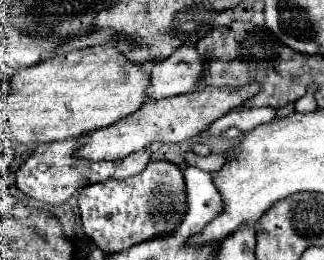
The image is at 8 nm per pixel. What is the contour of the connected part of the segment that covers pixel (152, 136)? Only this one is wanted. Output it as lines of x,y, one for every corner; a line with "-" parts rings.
242,85
242,87
202,87
188,95
176,95
176,97
164,97
164,99
150,99
146,101
136,113
104,127
92,133
90,141
82,145
76,151
76,157
84,157
90,161
116,161
124,159
126,155
146,147
154,141
166,141
166,143
178,143
178,141
190,141
202,131
206,131
216,119
224,117
228,111
244,105
250,97
254,97
260,91
260,85

